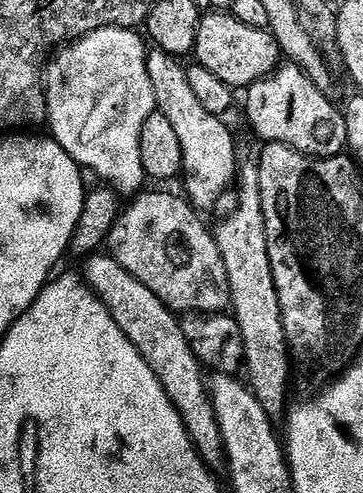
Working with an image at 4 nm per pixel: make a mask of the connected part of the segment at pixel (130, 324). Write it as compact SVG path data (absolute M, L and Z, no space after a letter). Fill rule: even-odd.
M93 254L84 264L84 279L98 298L109 307L109 313L113 315L123 334L127 334L129 341L141 351L141 357L151 365L153 373L161 379L161 385L177 407L201 459L210 469L217 470L217 467L222 467L226 463L226 452L222 445L217 412L210 400L207 376L201 373L203 364L184 337L180 319L174 315L168 304L164 304L142 280L132 276L112 254Z

